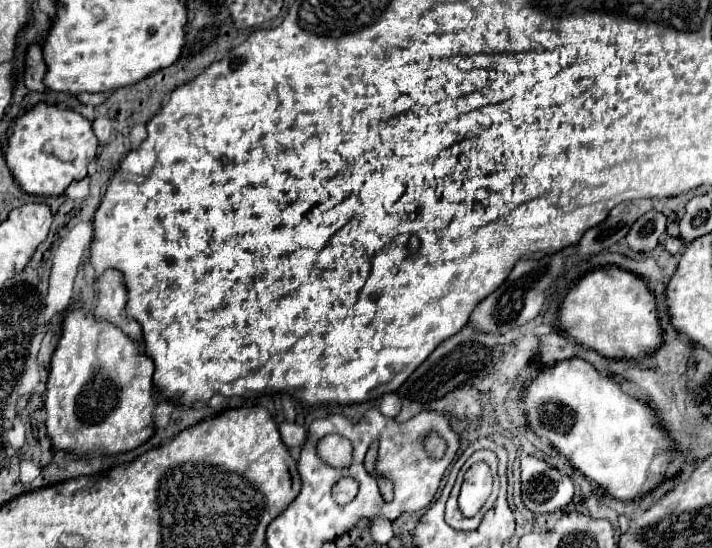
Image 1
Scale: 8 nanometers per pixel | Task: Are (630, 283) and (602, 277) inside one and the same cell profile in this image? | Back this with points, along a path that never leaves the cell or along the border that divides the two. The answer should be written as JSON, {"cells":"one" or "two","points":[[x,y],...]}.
{"cells":"one","points":[[615,285]]}

